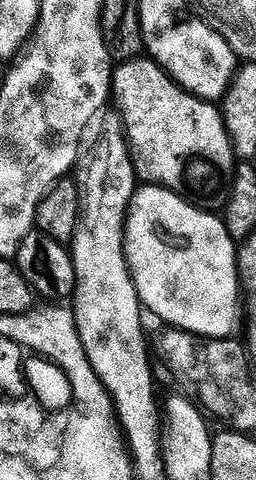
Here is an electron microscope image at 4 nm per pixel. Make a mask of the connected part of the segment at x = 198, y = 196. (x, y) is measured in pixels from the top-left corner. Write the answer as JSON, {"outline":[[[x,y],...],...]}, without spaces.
{"outline":[[[139,57],[131,59],[128,63],[118,63],[112,71],[112,99],[118,108],[117,114],[120,116],[123,128],[126,133],[126,142],[130,145],[130,158],[134,161],[135,176],[143,184],[161,185],[170,191],[175,191],[182,199],[186,199],[194,207],[200,208],[201,211],[218,213],[225,208],[226,203],[230,200],[230,187],[234,184],[234,168],[236,166],[236,156],[234,147],[230,143],[230,138],[226,132],[226,122],[222,120],[222,112],[213,102],[199,99],[197,95],[183,89],[150,57]]]}

